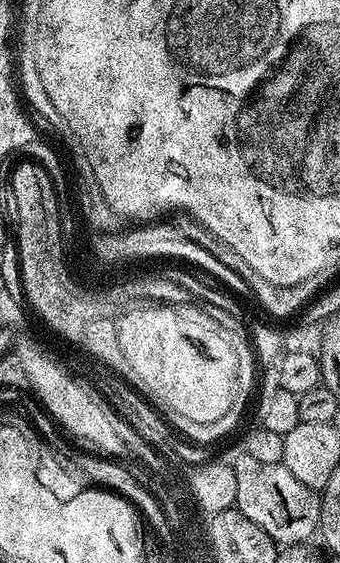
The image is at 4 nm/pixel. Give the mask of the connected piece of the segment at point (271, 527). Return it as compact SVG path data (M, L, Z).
M241 453L238 459L232 460L233 472L235 473L235 493L237 494L236 510L243 513L259 529L263 529L270 535L274 543L278 545L305 545L310 541L312 535L318 534L321 526L321 495L316 491L307 489L303 481L297 480L292 475L291 469L287 469L284 463L266 465L263 461L255 461L255 457Z

